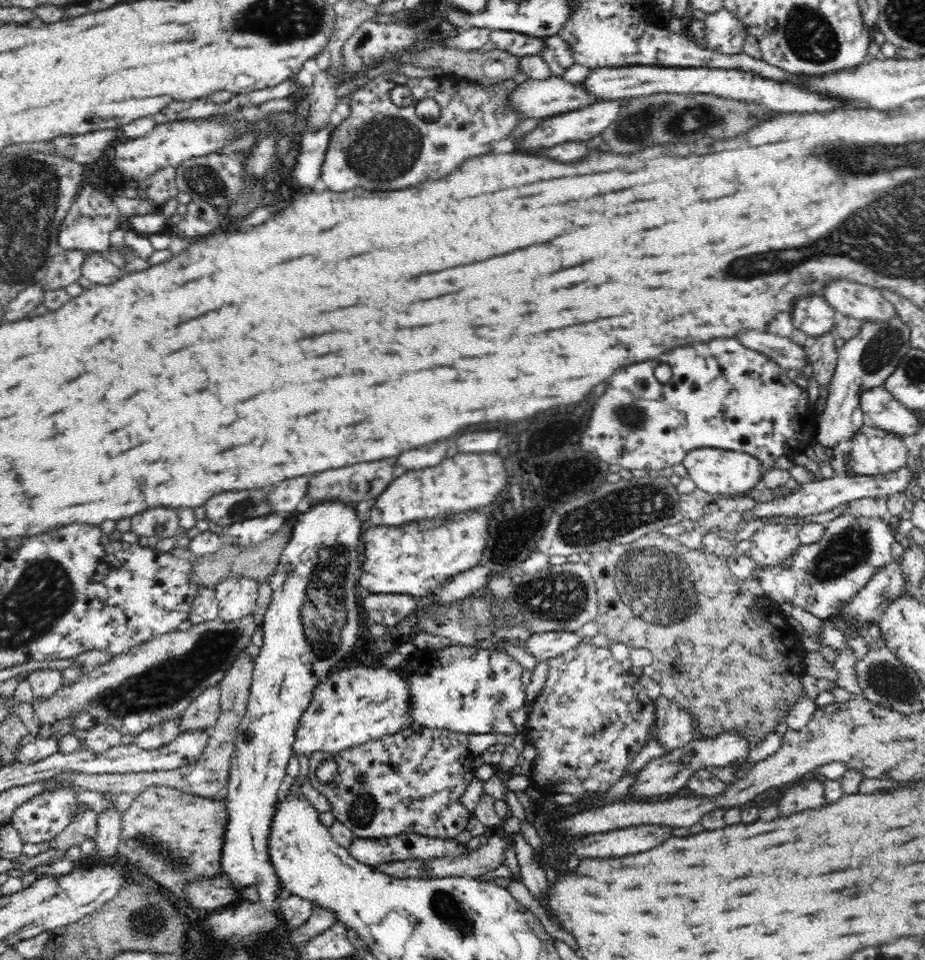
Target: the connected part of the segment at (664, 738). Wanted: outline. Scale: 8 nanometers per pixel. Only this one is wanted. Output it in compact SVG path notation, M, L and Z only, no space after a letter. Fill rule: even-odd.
M664 695L655 700L655 717L659 744L668 751L680 748L688 744L694 738L696 731L696 718L678 706L674 699L668 699Z

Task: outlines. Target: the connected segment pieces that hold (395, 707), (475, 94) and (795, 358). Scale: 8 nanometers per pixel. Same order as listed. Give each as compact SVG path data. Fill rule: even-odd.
M352 667L330 673L328 682L317 684L312 700L301 716L293 752L297 755L312 752L333 755L347 748L393 735L412 724L409 682L401 673L386 667Z
M389 72L374 77L354 91L349 102L350 114L330 134L320 168L326 188L332 192L344 192L356 186L366 190L402 190L428 178L442 178L444 174L456 170L470 156L492 152L492 146L508 138L522 119L520 113L510 106L510 93L516 86L516 82L510 78L497 85L482 87L477 82L446 72L440 76L424 78L410 78ZM399 82L411 90L413 100L407 106L397 106L390 99L390 92ZM428 97L433 98L440 109L439 117L429 122L421 120L414 111L416 104Z
M751 330L740 333L737 339L746 348L764 353L787 371L792 369L802 371L810 363L805 348L792 342L789 337Z

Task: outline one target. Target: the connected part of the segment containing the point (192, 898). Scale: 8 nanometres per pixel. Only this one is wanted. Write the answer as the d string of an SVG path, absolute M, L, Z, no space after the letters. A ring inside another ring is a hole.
M226 876L214 880L198 880L186 886L189 906L215 911L233 905L242 896L242 890L234 887Z

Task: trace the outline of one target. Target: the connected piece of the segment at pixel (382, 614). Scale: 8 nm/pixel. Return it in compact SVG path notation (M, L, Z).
M364 596L362 608L368 618L372 618L378 624L384 626L396 626L400 620L404 620L410 613L415 612L423 602L416 604L412 596Z

